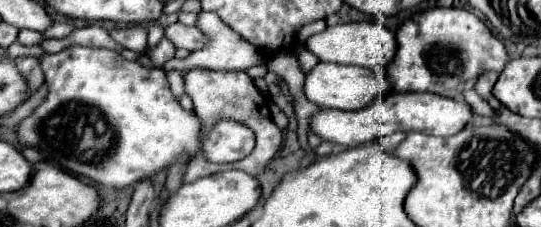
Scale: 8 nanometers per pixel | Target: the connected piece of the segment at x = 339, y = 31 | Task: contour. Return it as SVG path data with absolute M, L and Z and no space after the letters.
M343 23L343 25L333 25L327 27L323 33L313 35L307 39L307 49L325 63L345 63L345 61L363 61L363 63L351 63L351 65L363 65L363 67L387 67L391 65L395 51L397 51L397 41L391 31L387 31L379 23Z

